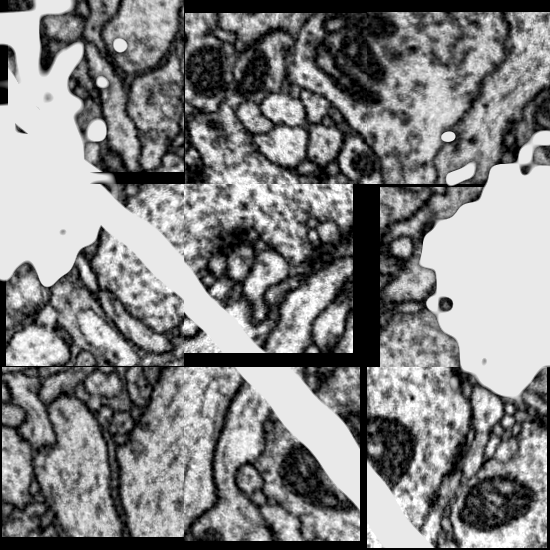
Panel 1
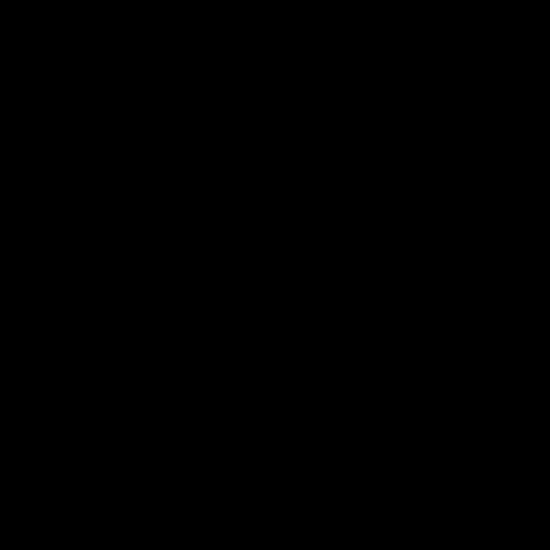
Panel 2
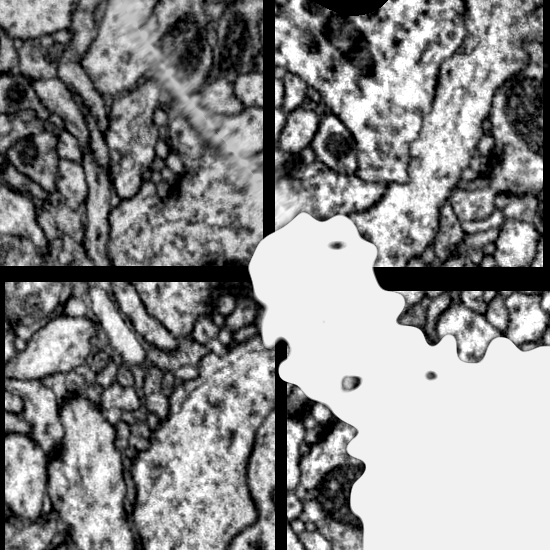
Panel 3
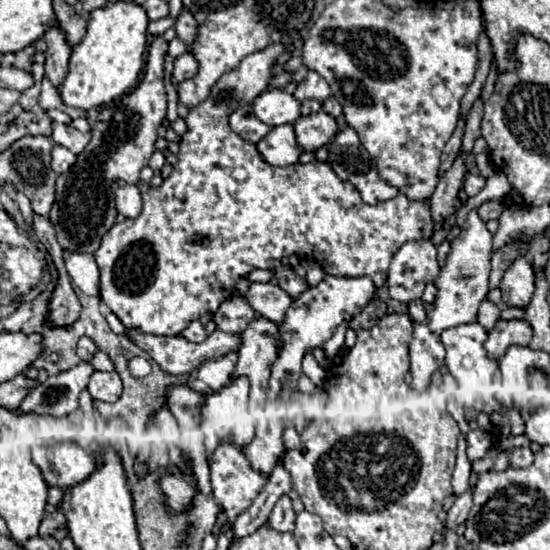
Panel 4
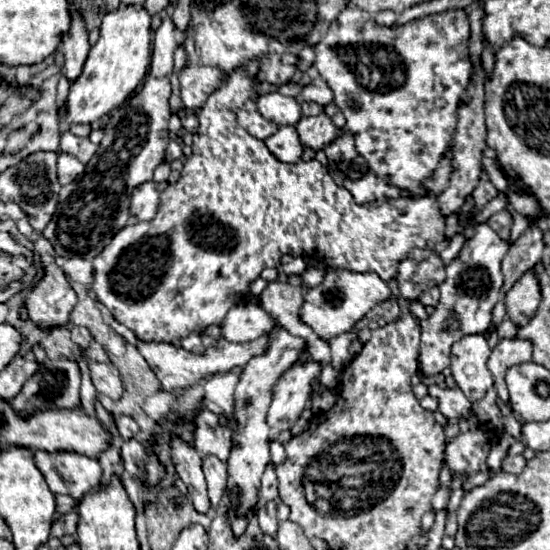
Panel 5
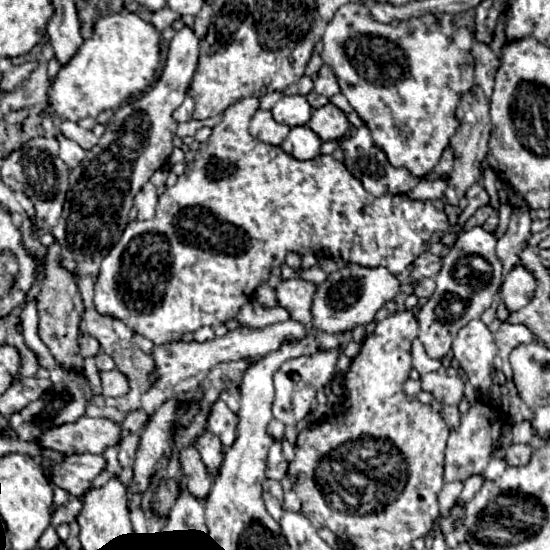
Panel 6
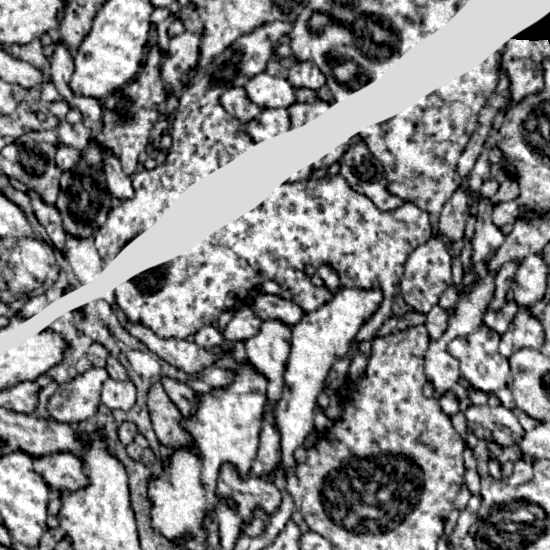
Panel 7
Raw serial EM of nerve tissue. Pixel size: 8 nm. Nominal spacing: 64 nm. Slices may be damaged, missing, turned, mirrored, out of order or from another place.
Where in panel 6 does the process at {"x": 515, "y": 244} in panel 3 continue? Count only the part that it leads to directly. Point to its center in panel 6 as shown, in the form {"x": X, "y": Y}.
{"x": 518, "y": 289}

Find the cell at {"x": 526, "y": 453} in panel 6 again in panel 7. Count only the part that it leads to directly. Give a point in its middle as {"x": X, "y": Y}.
{"x": 524, "y": 472}

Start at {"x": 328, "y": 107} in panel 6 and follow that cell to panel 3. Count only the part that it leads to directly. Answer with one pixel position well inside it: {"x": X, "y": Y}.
{"x": 302, "y": 125}

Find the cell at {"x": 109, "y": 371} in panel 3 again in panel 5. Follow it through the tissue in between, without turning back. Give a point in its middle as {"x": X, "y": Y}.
{"x": 58, "y": 384}

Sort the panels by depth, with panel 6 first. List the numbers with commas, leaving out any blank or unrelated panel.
6, 5, 4, 7, 1, 3

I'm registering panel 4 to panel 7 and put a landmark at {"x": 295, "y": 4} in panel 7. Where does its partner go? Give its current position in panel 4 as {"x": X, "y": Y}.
{"x": 299, "y": 21}

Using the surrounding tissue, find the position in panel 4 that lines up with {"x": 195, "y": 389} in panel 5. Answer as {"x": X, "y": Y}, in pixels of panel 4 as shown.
{"x": 193, "y": 376}

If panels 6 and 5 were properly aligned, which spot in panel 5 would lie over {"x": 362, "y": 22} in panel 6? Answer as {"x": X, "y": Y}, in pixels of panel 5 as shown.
{"x": 365, "y": 32}

